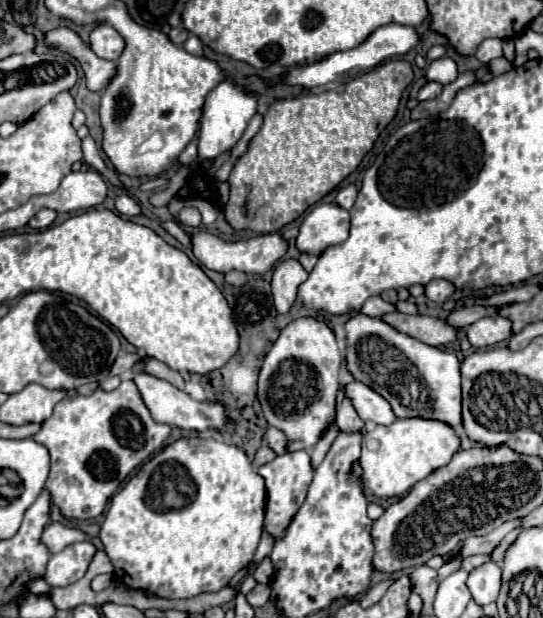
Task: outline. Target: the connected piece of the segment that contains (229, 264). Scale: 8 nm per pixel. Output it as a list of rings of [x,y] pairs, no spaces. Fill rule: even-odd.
[[[199,232],[191,234],[193,240],[193,254],[211,270],[217,272],[229,272],[229,270],[239,270],[245,274],[265,274],[269,272],[277,262],[283,260],[283,256],[289,250],[289,242],[283,238],[281,232],[273,234],[261,234],[251,240],[241,240],[241,242],[223,242],[221,238],[209,234],[209,232]]]

